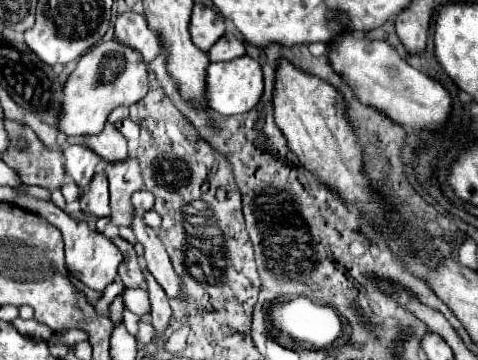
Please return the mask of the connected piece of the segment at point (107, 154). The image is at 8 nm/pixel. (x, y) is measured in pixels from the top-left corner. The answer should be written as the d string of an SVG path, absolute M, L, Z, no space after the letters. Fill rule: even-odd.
M110 122L104 126L104 130L100 134L68 138L68 144L84 144L90 150L94 150L96 154L100 154L102 160L106 160L106 162L116 162L116 160L128 158L126 138Z

